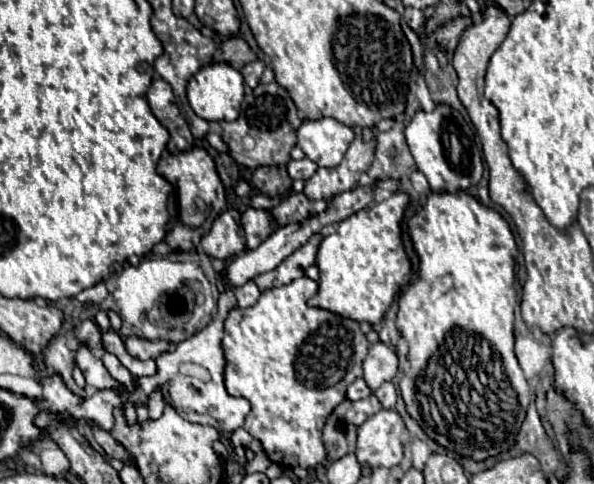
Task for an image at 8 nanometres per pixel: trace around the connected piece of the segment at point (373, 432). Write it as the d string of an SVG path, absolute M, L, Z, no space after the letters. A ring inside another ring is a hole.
M385 408L379 410L357 432L355 456L357 456L359 464L363 468L379 468L379 466L393 468L393 466L397 466L403 460L403 442L401 442L403 430L405 430L405 424L395 410L385 410Z

